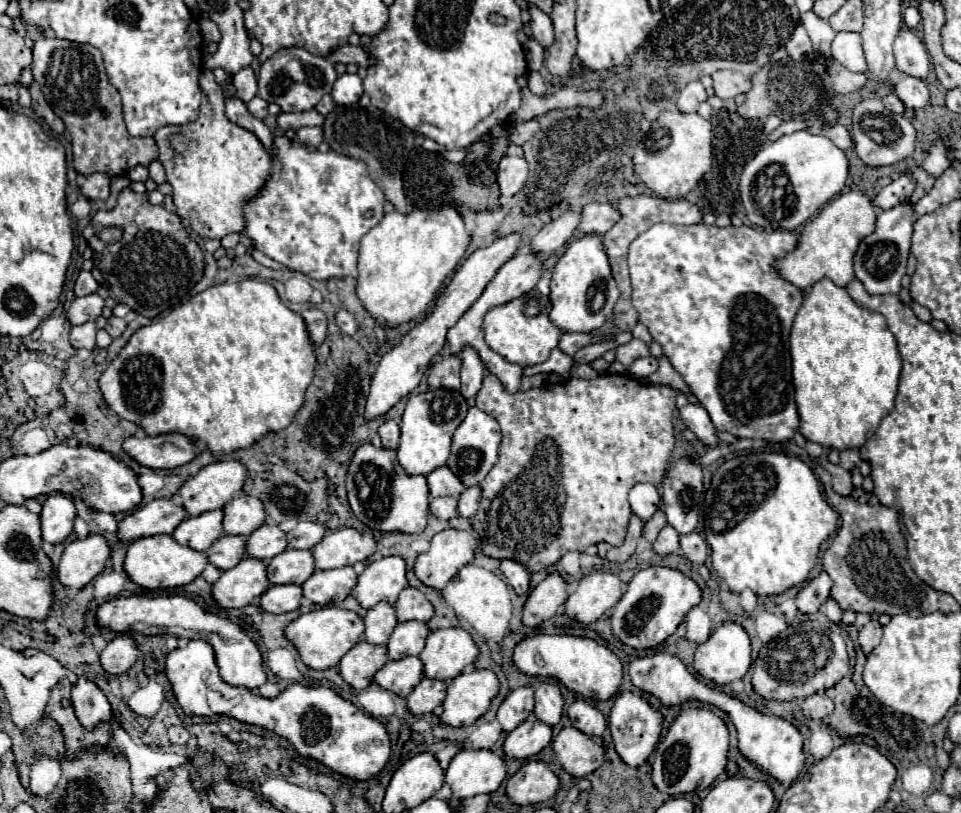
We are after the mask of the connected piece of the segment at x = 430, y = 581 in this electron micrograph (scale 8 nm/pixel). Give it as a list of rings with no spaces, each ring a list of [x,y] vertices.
[[[445,529],[431,539],[429,551],[415,561],[415,575],[429,587],[443,589],[461,567],[473,561],[477,539],[469,531]]]

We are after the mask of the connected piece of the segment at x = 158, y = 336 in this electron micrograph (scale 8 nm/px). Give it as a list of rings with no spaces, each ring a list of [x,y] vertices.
[[[245,279],[239,283],[223,283],[223,285],[213,285],[209,289],[205,289],[203,293],[197,293],[193,299],[186,303],[175,307],[165,319],[159,319],[157,323],[151,323],[147,327],[137,329],[129,343],[123,347],[123,351],[111,361],[109,369],[101,375],[99,379],[99,389],[105,397],[105,401],[109,403],[109,407],[127,421],[133,421],[137,425],[141,425],[147,435],[161,435],[161,433],[185,433],[189,437],[193,437],[195,441],[201,441],[207,445],[207,449],[215,455],[221,453],[231,453],[235,449],[245,449],[251,447],[259,437],[263,437],[269,431],[281,431],[285,429],[291,419],[295,417],[295,413],[299,411],[299,407],[303,405],[305,399],[305,391],[313,379],[317,367],[317,357],[315,357],[315,345],[311,341],[311,335],[307,331],[307,323],[305,319],[291,311],[289,307],[285,307],[275,291],[273,285],[265,283],[265,281],[255,281],[255,279]]]

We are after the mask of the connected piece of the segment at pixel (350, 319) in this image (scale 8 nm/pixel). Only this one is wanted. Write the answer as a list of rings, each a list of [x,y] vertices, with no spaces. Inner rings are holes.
[[[341,309],[341,311],[337,313],[337,325],[339,325],[339,329],[341,329],[343,333],[347,333],[347,335],[355,335],[357,329],[359,329],[357,319],[355,319],[349,311],[345,311],[345,309]]]

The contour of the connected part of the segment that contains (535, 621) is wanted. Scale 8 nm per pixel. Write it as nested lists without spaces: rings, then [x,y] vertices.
[[[559,571],[549,573],[527,597],[523,607],[523,623],[527,627],[537,627],[543,621],[551,619],[557,611],[563,609],[569,593],[567,581]]]

